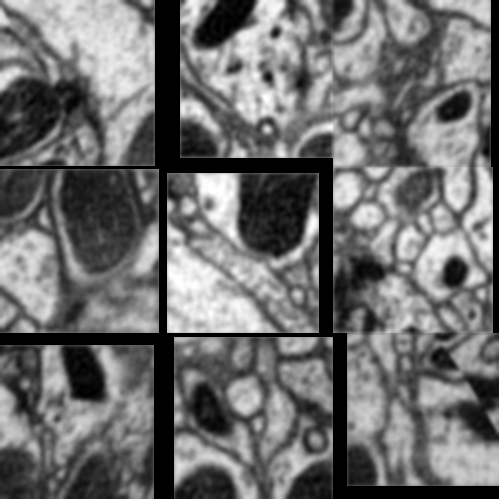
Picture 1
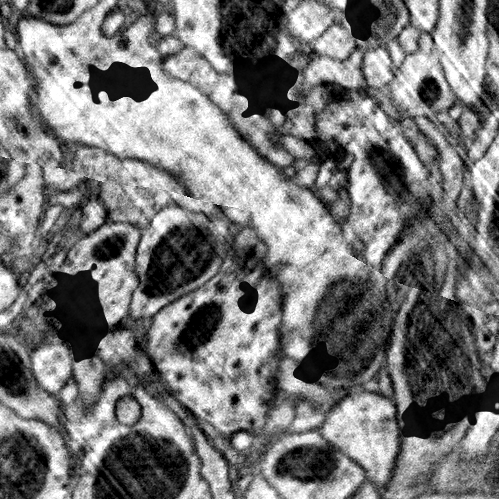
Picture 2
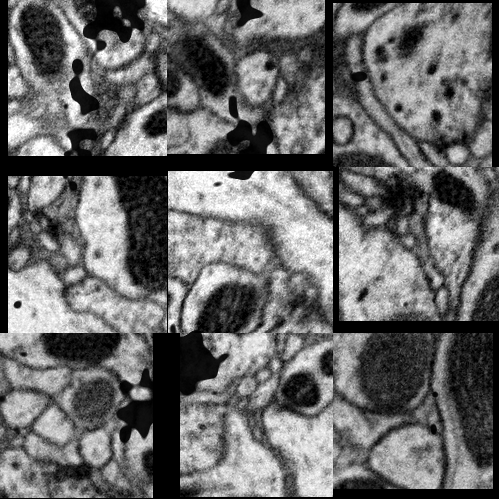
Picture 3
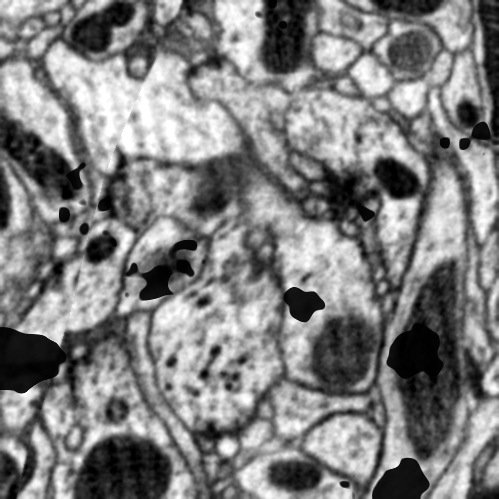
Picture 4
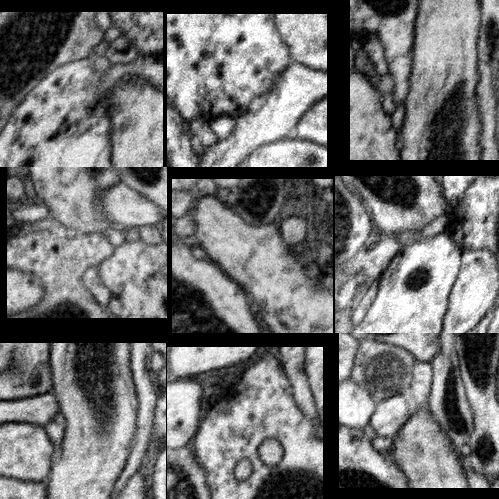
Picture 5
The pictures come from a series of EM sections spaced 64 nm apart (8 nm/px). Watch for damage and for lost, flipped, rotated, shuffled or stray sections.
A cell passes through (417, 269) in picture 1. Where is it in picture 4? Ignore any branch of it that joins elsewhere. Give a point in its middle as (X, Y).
(460, 94)

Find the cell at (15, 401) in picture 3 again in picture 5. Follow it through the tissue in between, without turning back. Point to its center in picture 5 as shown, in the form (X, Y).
(125, 208)

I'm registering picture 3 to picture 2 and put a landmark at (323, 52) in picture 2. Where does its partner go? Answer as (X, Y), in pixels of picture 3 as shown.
(43, 432)

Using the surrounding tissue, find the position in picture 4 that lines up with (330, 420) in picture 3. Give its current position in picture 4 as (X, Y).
(113, 68)

